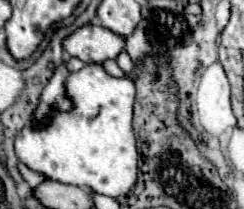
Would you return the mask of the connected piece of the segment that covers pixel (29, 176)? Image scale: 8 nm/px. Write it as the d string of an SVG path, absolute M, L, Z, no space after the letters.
M18 161L18 171L20 171L22 179L24 179L24 181L26 181L26 183L28 183L32 189L34 189L36 185L40 185L40 183L42 183L42 179L44 179L44 177L42 177L42 175L38 175L36 171L28 169L28 167L26 167L22 161Z

